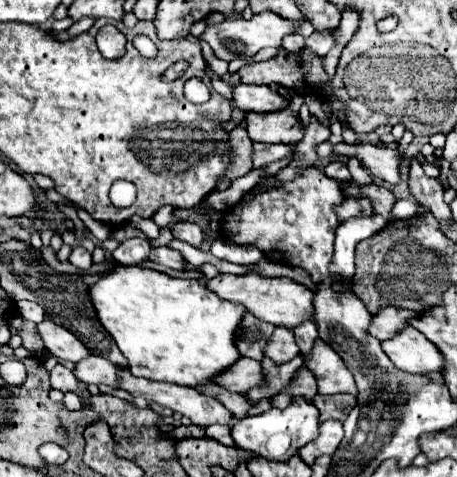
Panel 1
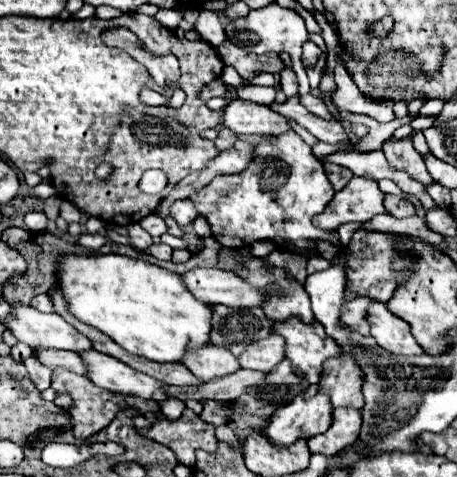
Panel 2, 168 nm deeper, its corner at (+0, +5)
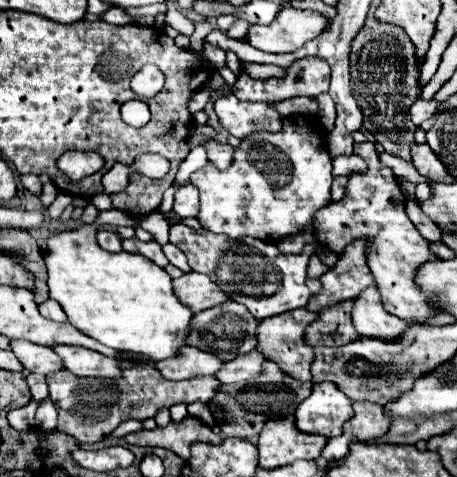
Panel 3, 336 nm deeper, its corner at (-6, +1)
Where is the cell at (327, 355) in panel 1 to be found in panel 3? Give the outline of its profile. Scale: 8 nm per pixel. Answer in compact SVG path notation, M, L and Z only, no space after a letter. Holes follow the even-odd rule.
M290 310L288 314L278 314L276 318L260 320L260 330L256 330L256 334L260 334L260 346L256 350L264 350L264 354L268 354L270 360L278 362L278 366L286 374L292 374L292 378L312 380L310 366L316 360L316 354L314 354L312 346L306 342L304 330L314 320L318 320L318 312L310 312L310 310Z

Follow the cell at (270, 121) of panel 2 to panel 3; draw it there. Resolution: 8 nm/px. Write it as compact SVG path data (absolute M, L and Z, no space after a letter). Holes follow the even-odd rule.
M226 94L214 102L214 110L220 124L236 138L246 138L252 132L282 130L282 116L264 102L240 102L234 94Z

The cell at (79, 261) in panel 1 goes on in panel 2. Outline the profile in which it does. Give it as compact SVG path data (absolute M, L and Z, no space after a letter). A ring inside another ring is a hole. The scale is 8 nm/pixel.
M82 234L82 236L78 238L78 244L84 246L84 248L88 248L88 250L92 250L92 252L100 250L106 242L108 242L108 238L102 236L102 234Z

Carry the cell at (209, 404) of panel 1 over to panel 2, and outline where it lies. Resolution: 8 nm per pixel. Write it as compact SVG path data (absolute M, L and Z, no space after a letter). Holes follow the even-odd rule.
M90 348L86 352L78 352L78 354L80 354L82 362L86 362L86 368L88 368L84 376L104 390L150 398L156 402L168 398L162 390L164 388L162 382L154 380L152 376L148 376L144 372L138 372L138 370L126 366L124 362L116 360L114 356L102 354L94 348Z

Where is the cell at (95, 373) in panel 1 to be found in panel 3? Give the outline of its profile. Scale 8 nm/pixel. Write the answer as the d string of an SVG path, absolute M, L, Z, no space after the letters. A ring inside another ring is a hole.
M14 340L12 342L12 352L22 362L22 366L28 368L30 372L56 374L56 372L64 370L64 366L60 362L60 356L48 346L40 346L40 344L24 342L24 340Z

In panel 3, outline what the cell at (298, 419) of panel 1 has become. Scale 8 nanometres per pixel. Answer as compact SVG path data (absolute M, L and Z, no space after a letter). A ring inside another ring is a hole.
M320 382L320 384L314 384L312 394L296 408L294 418L296 418L296 428L304 434L320 434L326 438L340 436L344 422L352 418L352 402L336 388L336 384Z

